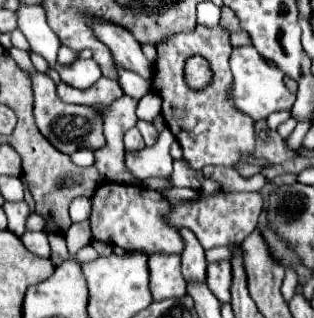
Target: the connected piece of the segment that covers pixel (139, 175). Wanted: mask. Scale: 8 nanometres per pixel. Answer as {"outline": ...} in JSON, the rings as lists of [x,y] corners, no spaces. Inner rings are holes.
{"outline":[[[162,133],[160,141],[152,147],[144,147],[134,153],[126,153],[126,167],[132,171],[132,175],[140,181],[146,181],[150,177],[170,177],[172,173],[172,157],[170,157],[170,145],[174,137],[170,133]]]}

